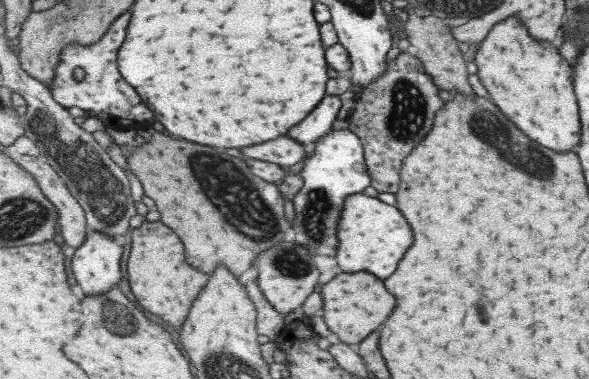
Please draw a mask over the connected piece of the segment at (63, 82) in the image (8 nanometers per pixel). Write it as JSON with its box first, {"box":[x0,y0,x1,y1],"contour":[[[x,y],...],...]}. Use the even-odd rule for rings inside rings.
{"box":[50,16,154,130],"contour":[[[122,16],[122,20],[116,20],[109,28],[109,32],[96,44],[69,44],[69,46],[66,46],[64,52],[62,52],[61,63],[57,66],[56,79],[53,80],[54,83],[52,83],[50,87],[53,97],[66,108],[74,108],[74,106],[77,106],[87,111],[88,114],[96,116],[105,126],[112,126],[118,129],[132,127],[142,130],[144,128],[142,128],[142,124],[138,124],[138,122],[150,122],[150,120],[154,120],[154,114],[152,114],[152,110],[142,102],[140,94],[122,78],[122,74],[120,74],[120,70],[118,70],[118,52],[120,52],[122,44],[126,42],[128,28],[130,28],[130,20],[132,20],[132,16]],[[76,68],[82,68],[85,71],[85,77],[82,81],[78,82],[78,80],[74,78]]]}

